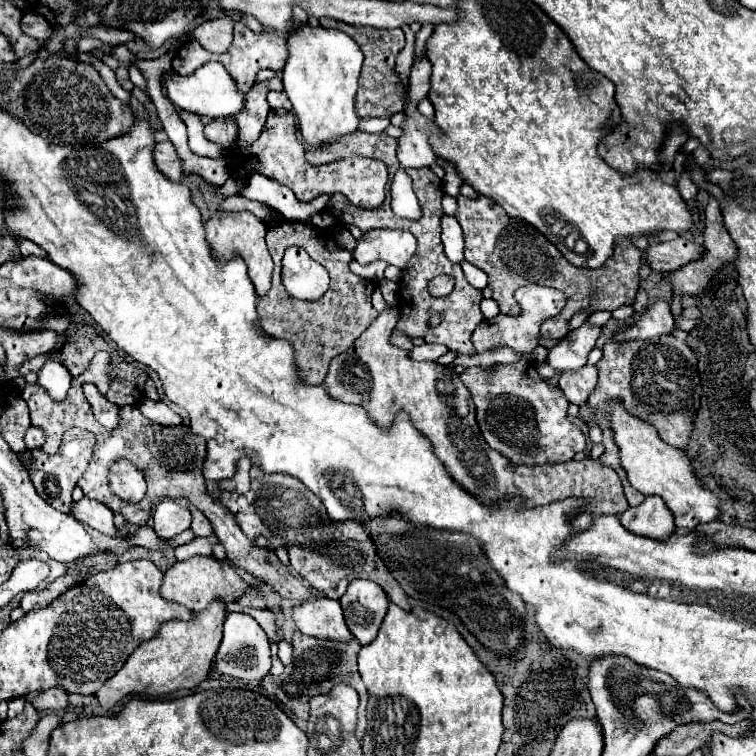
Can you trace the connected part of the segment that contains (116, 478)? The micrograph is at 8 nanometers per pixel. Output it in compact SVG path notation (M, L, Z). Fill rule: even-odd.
M127 460L113 464L109 474L109 486L117 496L121 496L127 502L139 502L145 496L143 472Z

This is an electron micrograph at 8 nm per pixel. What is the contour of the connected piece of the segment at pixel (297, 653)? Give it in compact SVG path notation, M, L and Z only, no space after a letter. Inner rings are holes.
M295 630L291 644L293 644L293 664L285 666L283 674L279 674L279 676L265 676L263 678L261 686L265 688L265 694L279 700L281 704L285 704L297 718L307 720L309 718L309 700L315 694L327 694L337 684L353 686L361 698L359 724L357 724L357 738L361 740L365 734L365 726L367 726L365 706L367 706L369 694L367 694L367 688L365 688L365 684L359 676L359 670L357 670L357 654L361 650L361 644L357 642L357 638L351 638L349 642L335 642L335 640L307 636L299 630Z

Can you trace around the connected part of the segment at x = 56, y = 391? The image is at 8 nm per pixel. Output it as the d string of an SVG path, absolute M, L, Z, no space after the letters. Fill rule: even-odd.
M49 362L47 366L41 368L41 372L37 376L39 376L39 384L47 390L47 394L53 400L59 402L59 400L67 398L67 392L71 388L73 376L67 372L67 368L63 364Z

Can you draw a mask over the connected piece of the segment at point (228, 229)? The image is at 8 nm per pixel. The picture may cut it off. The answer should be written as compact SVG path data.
M217 210L205 224L207 230L207 242L211 244L215 256L219 260L229 260L231 256L239 254L243 256L247 268L249 268L249 278L255 284L257 296L265 296L267 288L271 286L271 272L273 272L273 260L271 254L267 250L265 244L265 234L267 234L267 226L251 212L225 212L225 210Z

